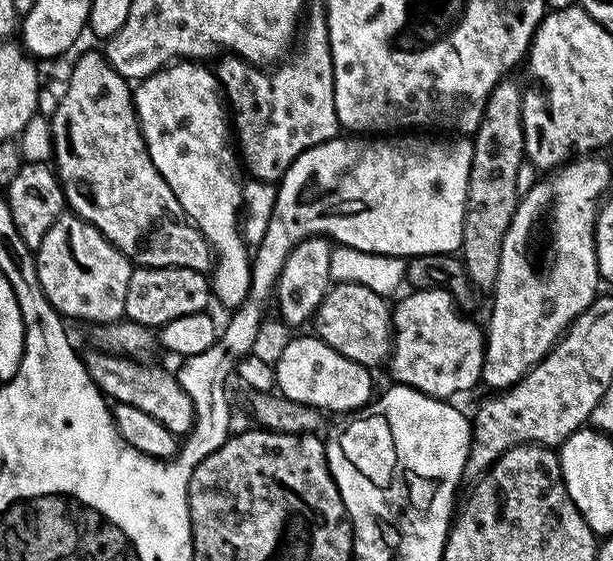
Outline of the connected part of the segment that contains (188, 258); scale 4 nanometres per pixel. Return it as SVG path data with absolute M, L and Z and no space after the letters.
M96 51L96 53L82 54L77 59L76 66L72 69L72 74L68 77L68 90L61 95L60 102L57 103L56 110L52 113L52 157L53 159L51 158L51 160L54 162L56 176L60 178L60 185L64 189L64 200L67 208L86 223L93 225L116 250L128 257L133 266L146 269L153 269L154 267L190 267L202 274L207 274L211 270L214 264L211 245L196 230L195 225L188 220L188 217L182 211L182 203L178 203L174 191L168 186L166 179L162 179L158 167L154 167L154 163L150 159L144 136L140 130L140 119L136 116L136 99L133 86L128 78L123 77L118 71L114 71L114 67L108 62L103 52Z

